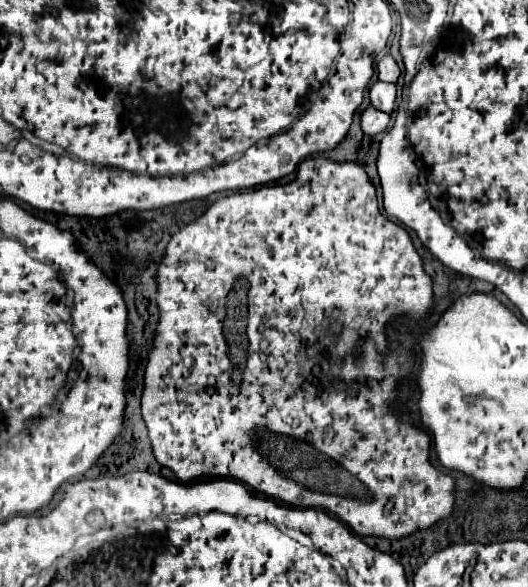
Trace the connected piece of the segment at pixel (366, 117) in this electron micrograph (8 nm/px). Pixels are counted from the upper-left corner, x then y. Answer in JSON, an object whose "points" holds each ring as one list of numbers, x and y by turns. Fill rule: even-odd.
{"points":[[371,105,361,113,361,129,369,137,383,133,387,129,387,125,389,125,389,115]]}

